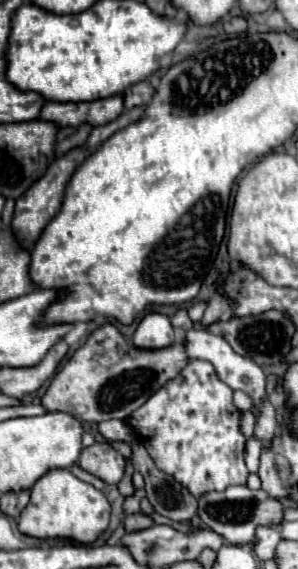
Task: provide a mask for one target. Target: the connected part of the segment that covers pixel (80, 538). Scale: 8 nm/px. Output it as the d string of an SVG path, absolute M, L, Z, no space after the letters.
M54 468L32 486L30 502L18 520L18 530L32 538L70 538L78 544L92 544L108 528L108 520L110 504L100 490L78 480L66 468Z

